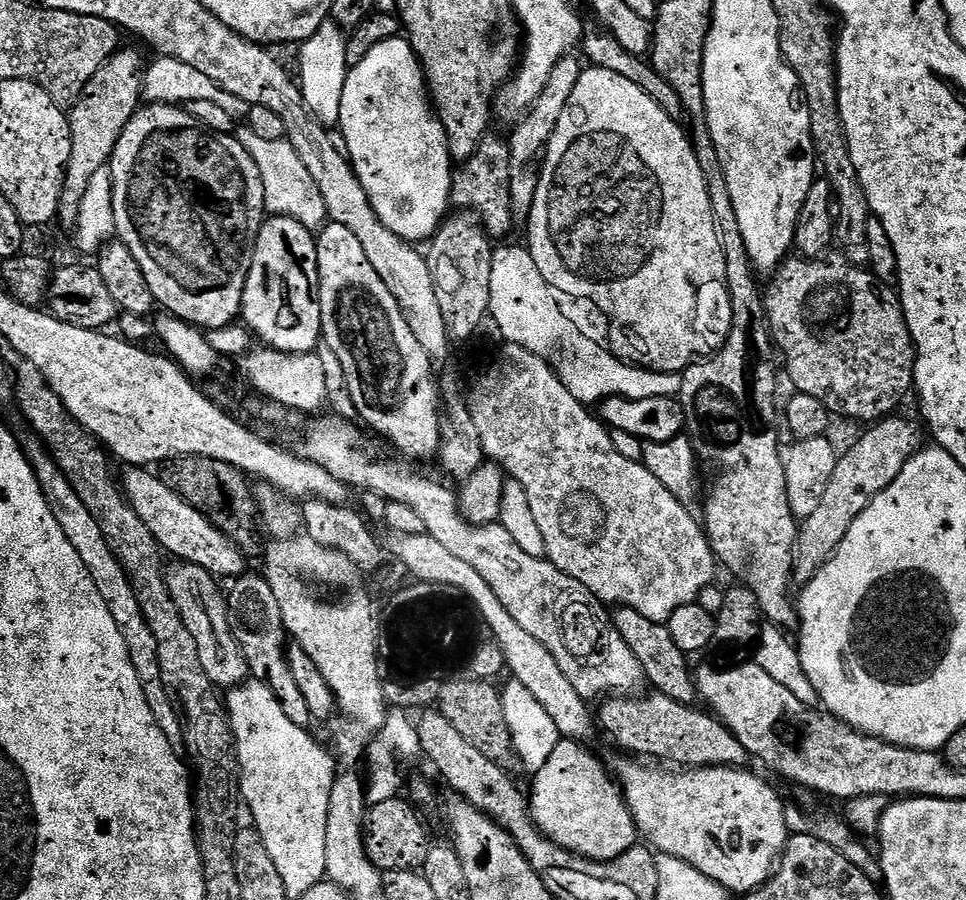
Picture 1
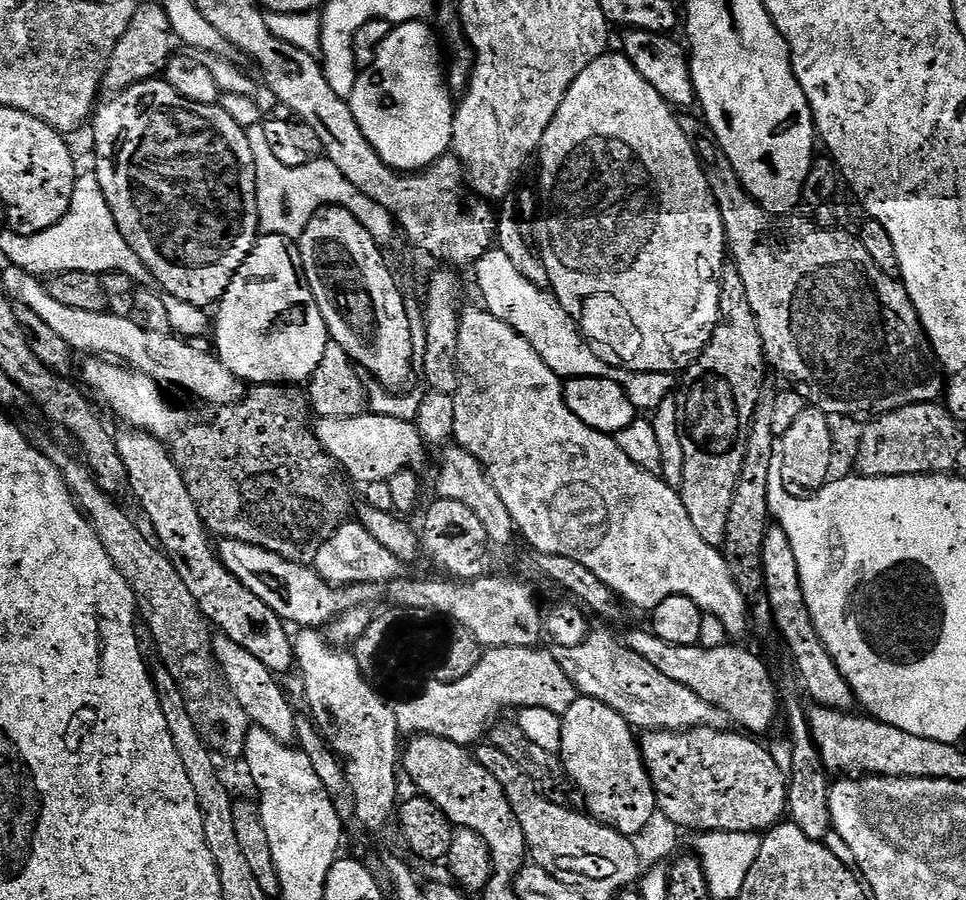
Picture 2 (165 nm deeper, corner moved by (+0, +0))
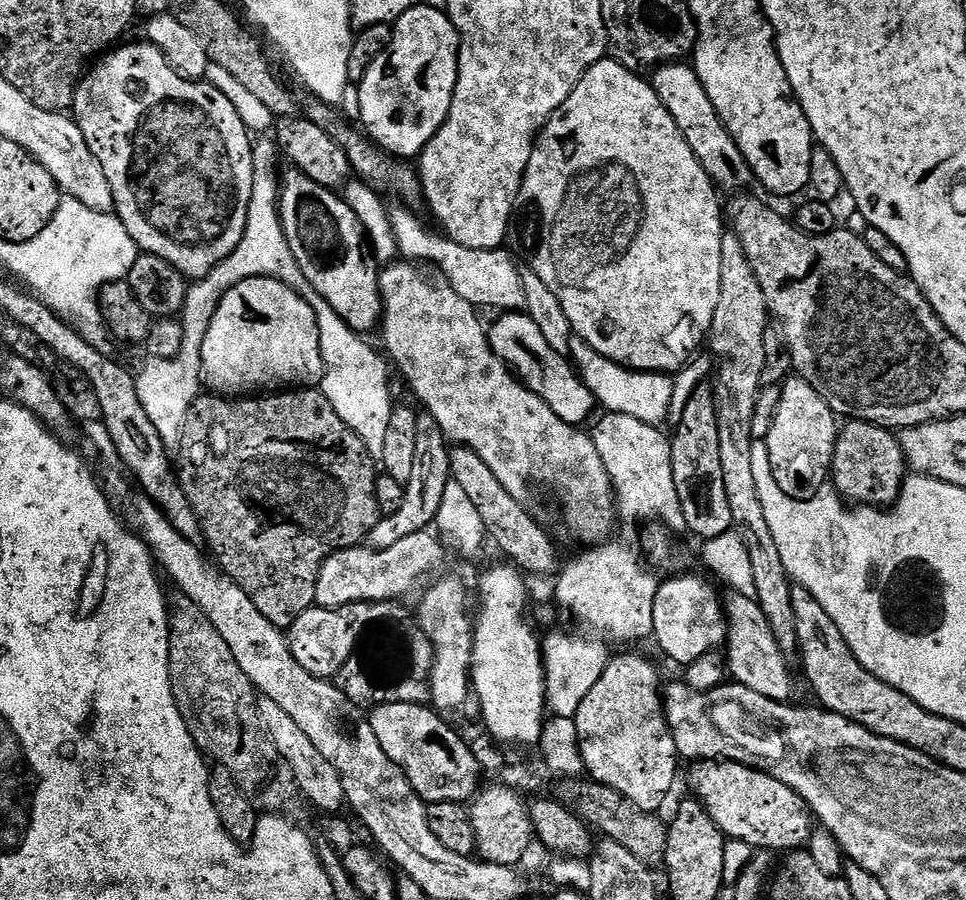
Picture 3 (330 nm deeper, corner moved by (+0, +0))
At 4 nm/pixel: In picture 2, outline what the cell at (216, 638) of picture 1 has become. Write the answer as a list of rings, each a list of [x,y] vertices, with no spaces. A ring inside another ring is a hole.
[[[223,634],[217,635],[212,641],[212,649],[216,660],[220,663],[220,672],[228,683],[228,688],[238,698],[238,706],[246,710],[249,721],[255,727],[261,728],[266,733],[273,735],[281,743],[291,745],[296,738],[296,722],[298,714],[292,710],[292,704],[284,697],[277,677],[250,650],[242,650],[238,642],[230,642]]]

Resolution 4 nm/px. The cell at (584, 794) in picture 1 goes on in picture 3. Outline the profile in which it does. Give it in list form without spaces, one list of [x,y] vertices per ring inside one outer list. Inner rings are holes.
[[[613,655],[602,678],[598,678],[594,690],[590,690],[582,706],[578,706],[575,718],[585,773],[598,783],[618,790],[643,812],[653,814],[661,811],[659,808],[676,784],[676,760],[678,761],[676,743],[668,729],[668,719],[664,713],[661,688],[660,676],[646,657]]]

